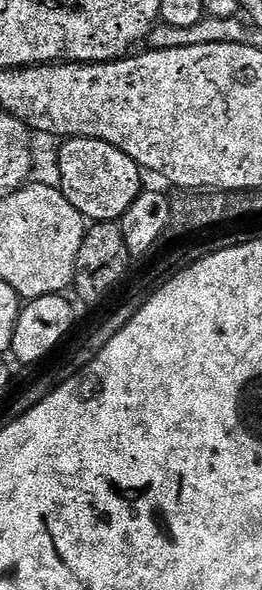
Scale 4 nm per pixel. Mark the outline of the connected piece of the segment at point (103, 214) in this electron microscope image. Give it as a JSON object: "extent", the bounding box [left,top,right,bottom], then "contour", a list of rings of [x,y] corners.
{"extent":[60,138,142,222],"contour":[[[68,138],[60,144],[60,189],[79,214],[90,222],[119,221],[142,192],[140,167],[112,144],[93,138]]]}

